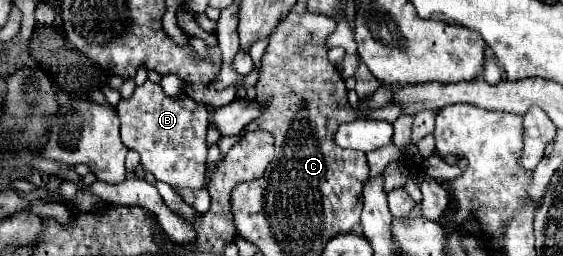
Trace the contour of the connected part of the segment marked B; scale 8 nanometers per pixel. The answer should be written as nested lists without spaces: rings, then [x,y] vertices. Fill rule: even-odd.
[[[148,82],[136,86],[130,98],[120,98],[116,112],[122,122],[122,142],[140,154],[144,170],[172,188],[204,188],[208,154],[206,130],[210,124],[208,104],[196,102],[186,94],[172,98],[160,84]]]

